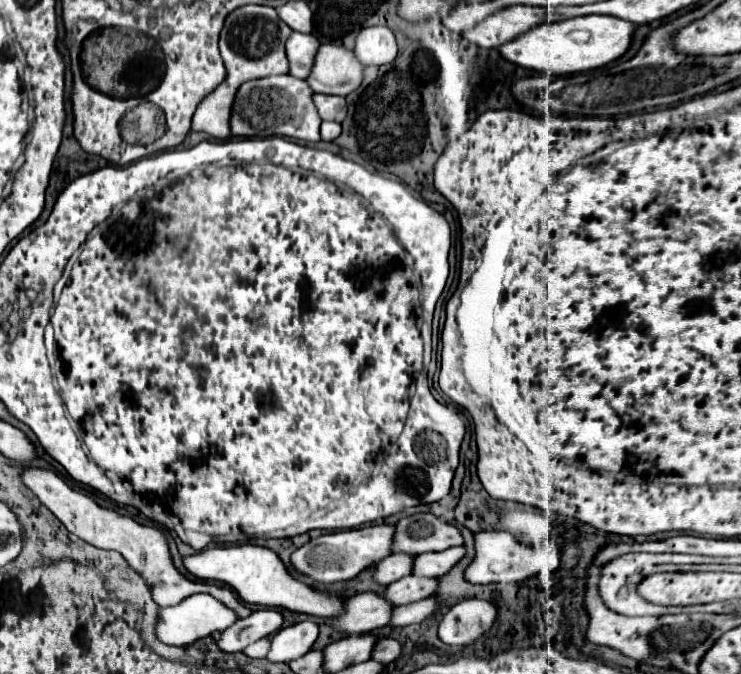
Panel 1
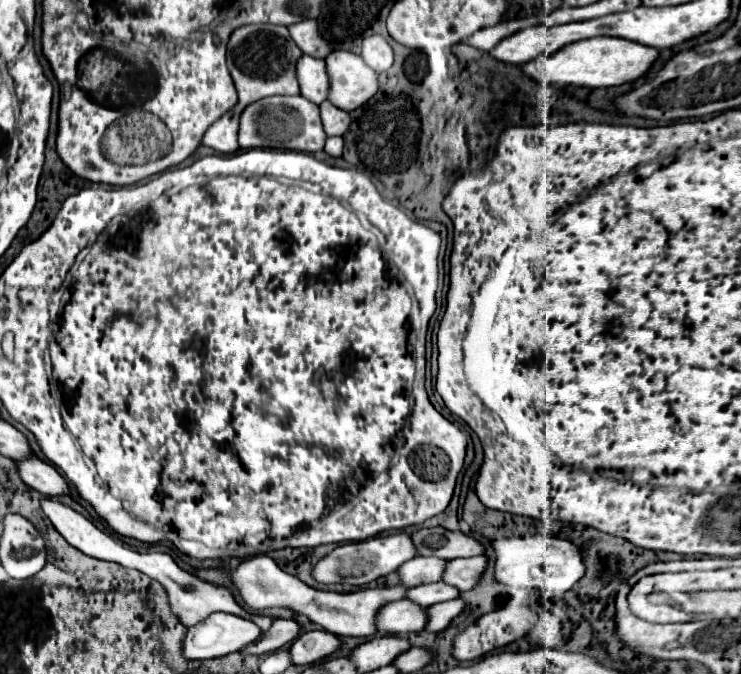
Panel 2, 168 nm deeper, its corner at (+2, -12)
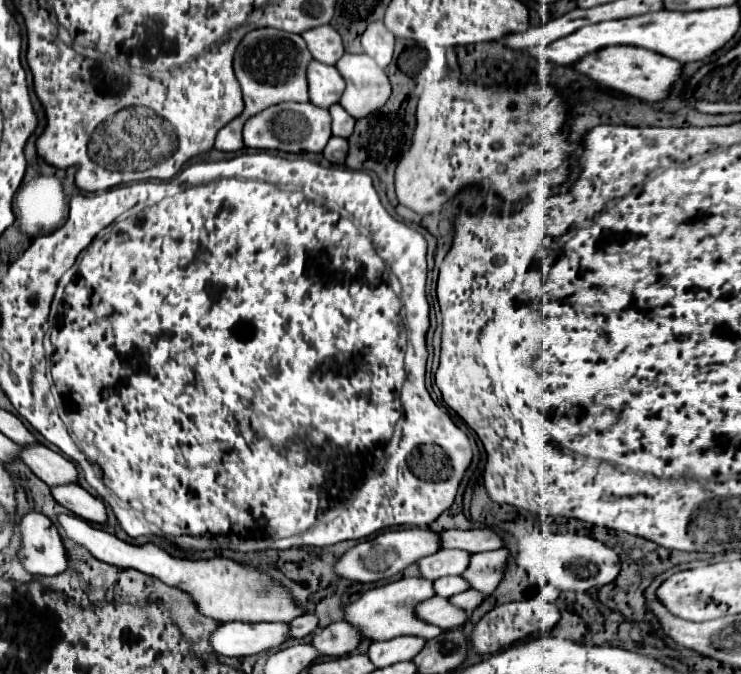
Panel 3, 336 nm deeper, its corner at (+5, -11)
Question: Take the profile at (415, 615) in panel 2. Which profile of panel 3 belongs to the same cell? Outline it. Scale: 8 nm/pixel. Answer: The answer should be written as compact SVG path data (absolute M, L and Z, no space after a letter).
M431 597L423 603L417 605L417 615L427 621L427 623L433 623L437 627L441 627L443 631L445 629L455 629L455 627L461 627L467 619L469 619L469 613L461 607L455 607L449 599L445 597Z

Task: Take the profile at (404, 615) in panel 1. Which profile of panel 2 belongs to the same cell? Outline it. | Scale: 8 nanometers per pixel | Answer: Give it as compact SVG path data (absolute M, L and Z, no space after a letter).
M458 598L426 608L426 628L424 630L442 632L462 612L462 608L464 608L464 604L460 604Z

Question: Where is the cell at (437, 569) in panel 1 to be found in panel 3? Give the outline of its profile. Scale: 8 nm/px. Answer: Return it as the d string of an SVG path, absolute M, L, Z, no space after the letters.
M505 547L487 553L475 553L463 577L471 583L473 589L491 595L495 587L501 583L501 579L505 577L507 557L509 557L509 549Z

